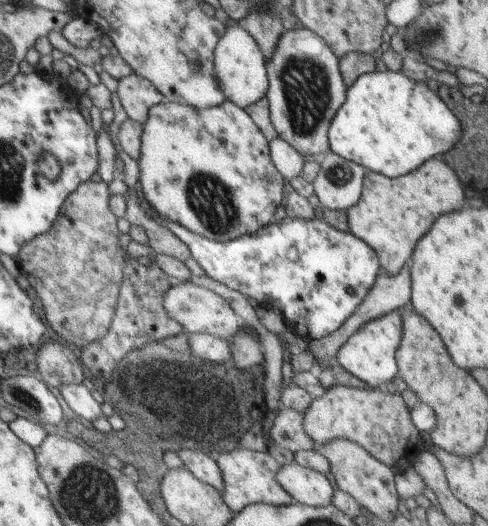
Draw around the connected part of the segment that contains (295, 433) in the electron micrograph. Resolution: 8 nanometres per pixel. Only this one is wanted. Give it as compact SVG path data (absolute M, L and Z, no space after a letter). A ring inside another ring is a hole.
M280 408L269 434L274 444L293 453L317 447L316 443L304 432L303 414L296 410Z

